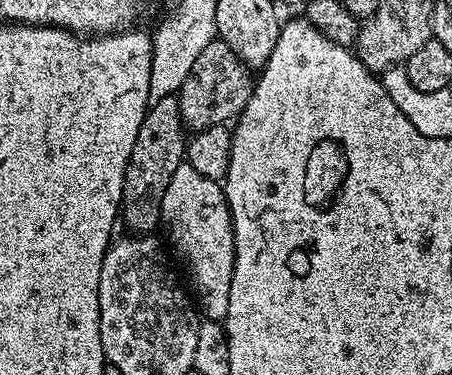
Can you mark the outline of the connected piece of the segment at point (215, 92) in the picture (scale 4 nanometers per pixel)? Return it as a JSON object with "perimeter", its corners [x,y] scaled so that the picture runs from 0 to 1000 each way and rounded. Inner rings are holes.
{"perimeter":[[[489,101],[462,109],[462,120],[454,120],[449,139],[436,149],[427,184],[418,184],[418,205],[409,205],[392,248],[407,341],[436,352],[527,317],[551,269],[558,229],[558,192],[515,141],[515,131],[507,131],[507,120],[498,120]]]}

